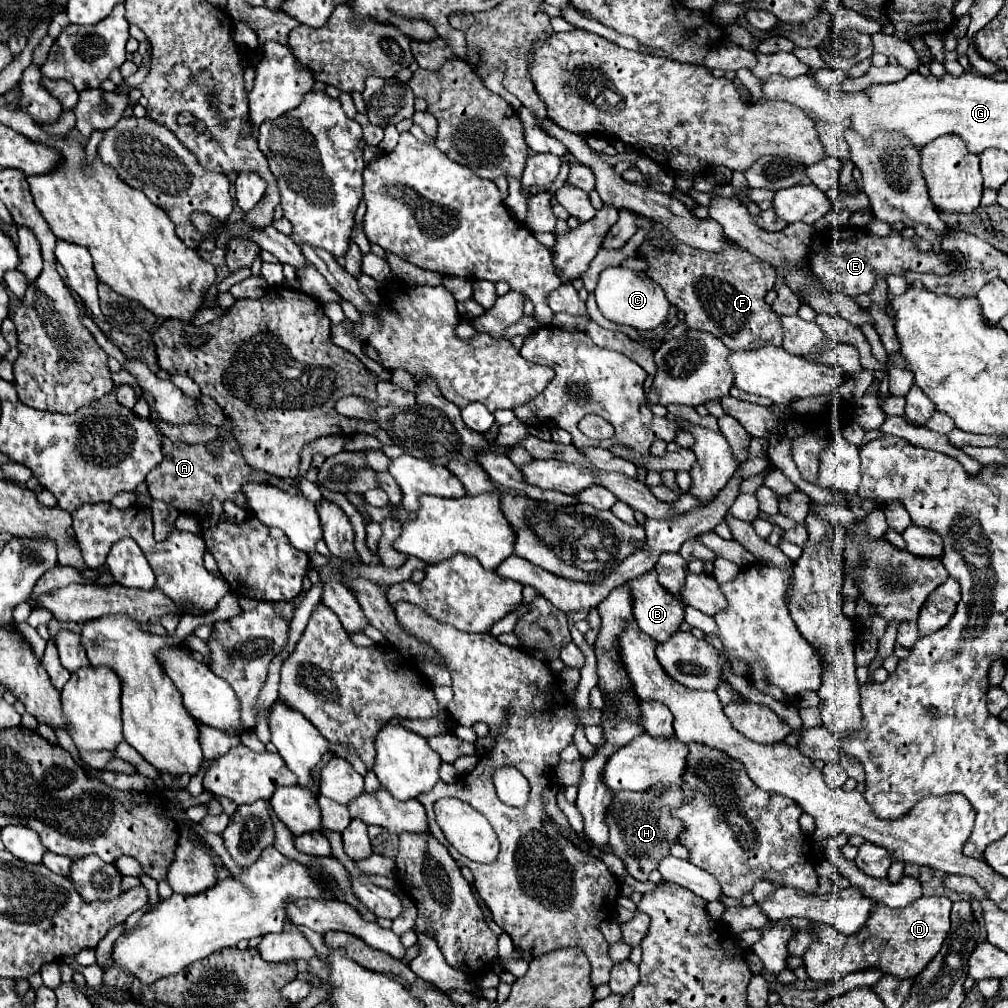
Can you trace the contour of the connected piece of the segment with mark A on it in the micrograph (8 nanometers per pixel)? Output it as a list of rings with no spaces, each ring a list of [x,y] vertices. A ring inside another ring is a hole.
[[[159,432],[159,436],[163,440],[163,462],[159,466],[155,466],[147,476],[149,494],[155,500],[163,500],[163,502],[175,506],[179,512],[195,514],[203,504],[209,504],[211,498],[219,498],[221,502],[233,500],[237,506],[245,508],[247,500],[245,500],[245,496],[241,492],[241,486],[245,482],[269,482],[269,484],[275,484],[275,486],[279,486],[283,490],[289,490],[293,494],[297,494],[297,490],[299,490],[297,486],[283,484],[279,478],[271,478],[269,474],[251,468],[243,460],[241,452],[233,452],[231,450],[227,440],[223,440],[221,456],[213,458],[203,444],[189,446],[189,444],[183,444],[183,442],[171,442],[161,432]]]

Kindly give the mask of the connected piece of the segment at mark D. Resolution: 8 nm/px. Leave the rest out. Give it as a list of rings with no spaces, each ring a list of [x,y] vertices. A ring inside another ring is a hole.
[[[923,896],[907,908],[889,908],[885,904],[877,904],[875,908],[877,910],[873,910],[865,928],[851,936],[843,936],[827,924],[815,926],[817,940],[803,954],[805,970],[811,980],[831,982],[851,972],[869,968],[879,968],[885,974],[891,974],[901,980],[915,978],[935,958],[945,938],[949,936],[951,900],[945,896]]]

